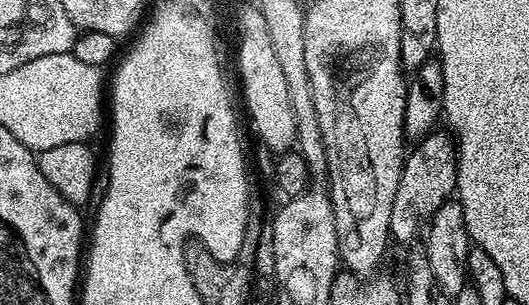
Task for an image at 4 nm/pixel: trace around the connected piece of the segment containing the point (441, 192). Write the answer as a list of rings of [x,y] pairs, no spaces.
[[[428,133],[407,151],[402,176],[398,180],[398,192],[394,196],[394,208],[390,208],[388,233],[395,241],[396,238],[400,242],[414,241],[420,225],[422,230],[456,190],[456,144],[451,133],[438,133]]]

